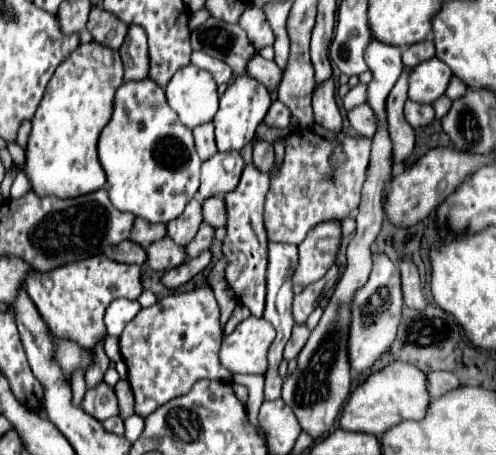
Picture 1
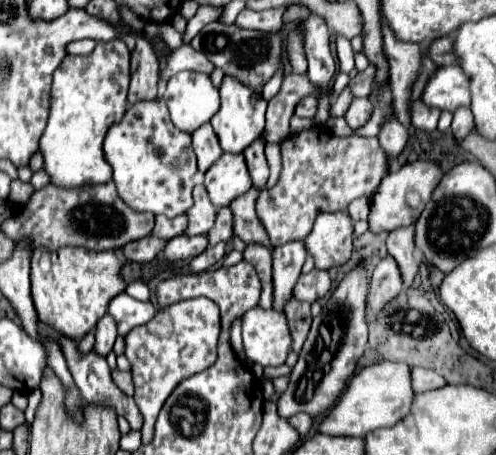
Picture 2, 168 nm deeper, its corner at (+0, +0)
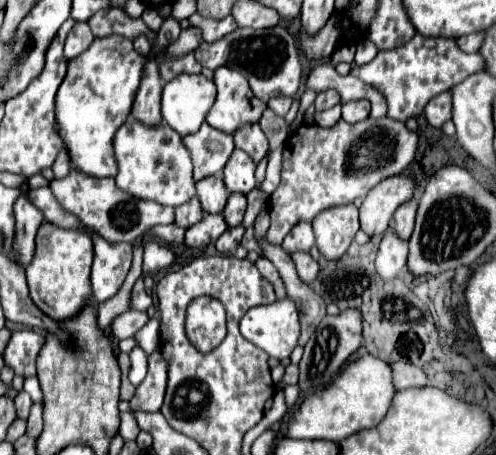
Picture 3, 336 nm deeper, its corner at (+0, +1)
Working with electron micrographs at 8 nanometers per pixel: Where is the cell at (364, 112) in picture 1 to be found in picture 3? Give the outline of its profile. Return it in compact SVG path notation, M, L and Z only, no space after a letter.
M353 100L353 102L345 102L343 104L343 120L349 124L357 124L361 120L365 120L371 112L371 104L369 100Z

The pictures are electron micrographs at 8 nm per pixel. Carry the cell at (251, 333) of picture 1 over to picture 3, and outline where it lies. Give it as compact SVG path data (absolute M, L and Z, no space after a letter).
M289 300L251 308L241 320L241 334L271 358L289 358L299 338L299 312Z

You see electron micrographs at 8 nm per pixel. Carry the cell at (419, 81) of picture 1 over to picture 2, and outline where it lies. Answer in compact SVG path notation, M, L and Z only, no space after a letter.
M439 67L437 73L429 79L421 99L431 107L449 113L455 113L459 107L469 107L469 77L461 71L461 67Z

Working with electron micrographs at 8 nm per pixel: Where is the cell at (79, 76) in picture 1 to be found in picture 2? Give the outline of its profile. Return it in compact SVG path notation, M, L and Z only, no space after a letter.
M101 41L91 55L67 55L65 61L53 73L53 93L47 129L39 141L45 157L45 171L51 175L53 185L75 187L75 185L97 185L111 179L111 165L103 155L103 139L111 125L119 123L127 111L127 89L129 89L129 61L131 53L123 41Z

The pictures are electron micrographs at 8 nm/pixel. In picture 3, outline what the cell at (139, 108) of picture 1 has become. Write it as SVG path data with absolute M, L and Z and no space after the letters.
M127 118L125 124L117 130L115 140L115 160L119 164L117 188L137 196L141 200L153 200L165 206L181 206L195 196L193 182L193 162L189 160L189 150L183 144L183 136L173 132L169 124L161 122L157 128L145 128L133 118Z

